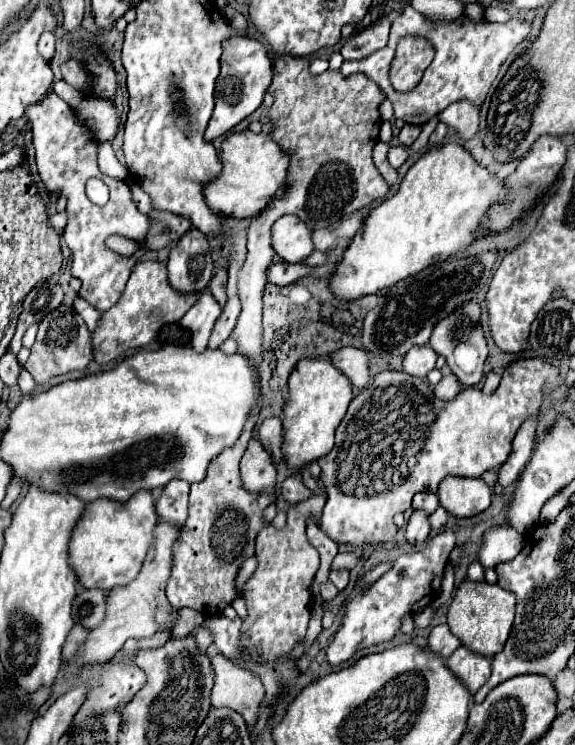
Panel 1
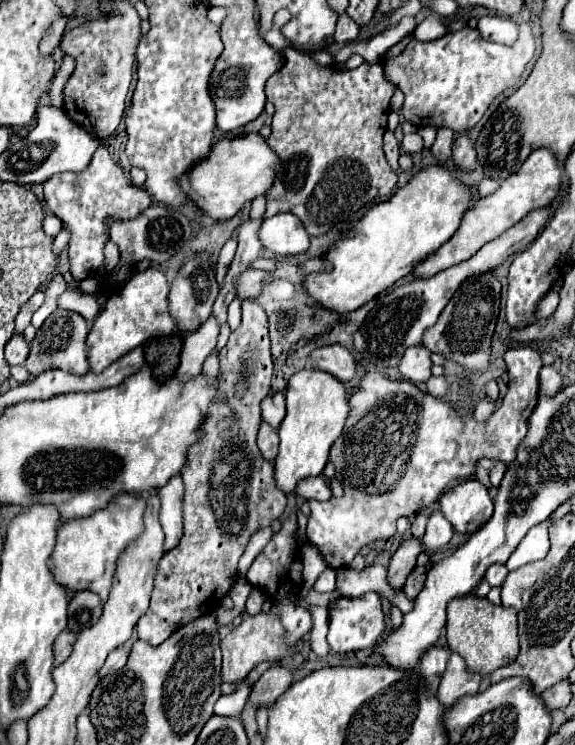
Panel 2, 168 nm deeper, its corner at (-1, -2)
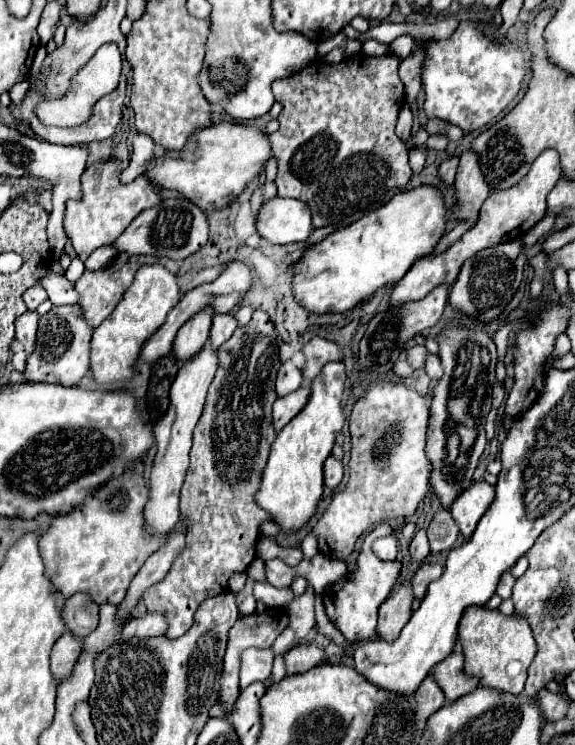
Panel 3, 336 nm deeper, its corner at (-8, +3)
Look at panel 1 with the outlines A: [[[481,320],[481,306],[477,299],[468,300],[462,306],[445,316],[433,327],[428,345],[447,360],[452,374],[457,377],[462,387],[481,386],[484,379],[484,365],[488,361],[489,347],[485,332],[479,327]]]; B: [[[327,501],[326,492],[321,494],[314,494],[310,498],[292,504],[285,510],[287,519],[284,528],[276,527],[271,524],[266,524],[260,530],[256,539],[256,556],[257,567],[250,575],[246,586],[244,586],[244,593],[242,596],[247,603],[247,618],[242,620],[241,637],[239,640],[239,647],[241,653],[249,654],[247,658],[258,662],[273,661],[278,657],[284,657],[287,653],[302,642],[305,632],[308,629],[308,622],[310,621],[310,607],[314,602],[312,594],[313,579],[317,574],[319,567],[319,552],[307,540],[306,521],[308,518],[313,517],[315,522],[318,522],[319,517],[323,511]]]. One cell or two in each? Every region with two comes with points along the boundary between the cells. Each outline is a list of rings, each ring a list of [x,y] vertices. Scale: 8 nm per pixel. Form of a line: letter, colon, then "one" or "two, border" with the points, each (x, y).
A: one
B: one

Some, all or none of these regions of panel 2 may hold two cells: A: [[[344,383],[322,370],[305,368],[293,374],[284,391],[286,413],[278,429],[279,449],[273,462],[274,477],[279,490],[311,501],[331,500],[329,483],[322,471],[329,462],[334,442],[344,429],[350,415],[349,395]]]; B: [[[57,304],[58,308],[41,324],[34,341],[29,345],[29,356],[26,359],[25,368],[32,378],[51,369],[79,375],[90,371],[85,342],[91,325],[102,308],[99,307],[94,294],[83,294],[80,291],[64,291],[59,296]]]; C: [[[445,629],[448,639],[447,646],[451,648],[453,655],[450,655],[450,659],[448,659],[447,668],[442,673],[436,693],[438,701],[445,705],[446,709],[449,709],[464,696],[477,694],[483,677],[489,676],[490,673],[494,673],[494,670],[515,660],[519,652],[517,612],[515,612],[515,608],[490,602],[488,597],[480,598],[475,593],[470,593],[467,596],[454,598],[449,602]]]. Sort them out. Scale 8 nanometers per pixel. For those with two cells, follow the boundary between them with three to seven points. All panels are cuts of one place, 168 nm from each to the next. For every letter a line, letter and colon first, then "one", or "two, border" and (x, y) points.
A: two, border (320, 475), (301, 479), (295, 486), (293, 493)
B: two, border (58, 308), (69, 309), (79, 313), (90, 325)
C: two, border (453, 653), (455, 652), (468, 668), (477, 671), (483, 676)

